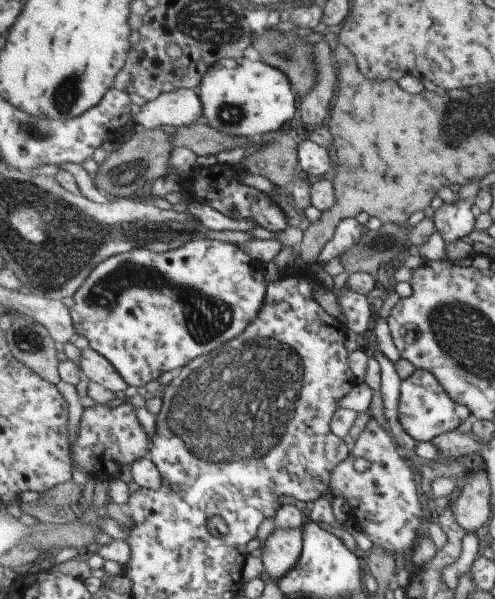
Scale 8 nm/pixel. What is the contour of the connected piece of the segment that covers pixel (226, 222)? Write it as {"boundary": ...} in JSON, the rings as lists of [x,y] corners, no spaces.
{"boundary":[[[197,201],[187,203],[185,210],[193,213],[205,228],[212,231],[232,230],[248,232],[258,226],[251,219],[234,220]]]}

